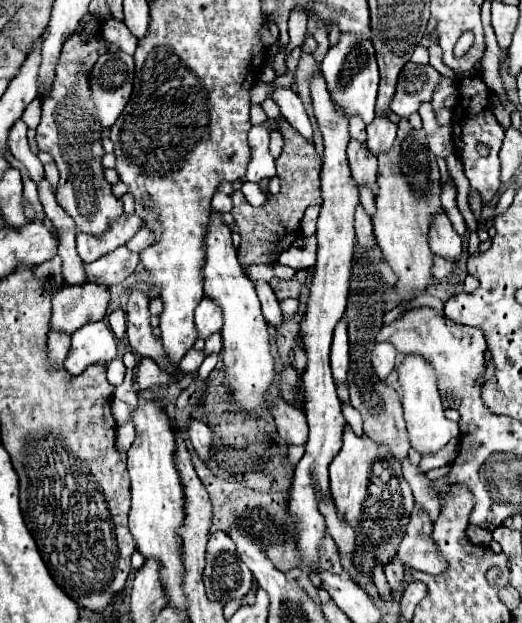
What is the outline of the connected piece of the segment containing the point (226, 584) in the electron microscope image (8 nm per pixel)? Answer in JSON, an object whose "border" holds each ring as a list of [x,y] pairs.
{"border":[[[215,531],[207,543],[207,565],[203,581],[211,601],[227,603],[243,597],[251,589],[251,571],[245,567],[225,531]]]}

